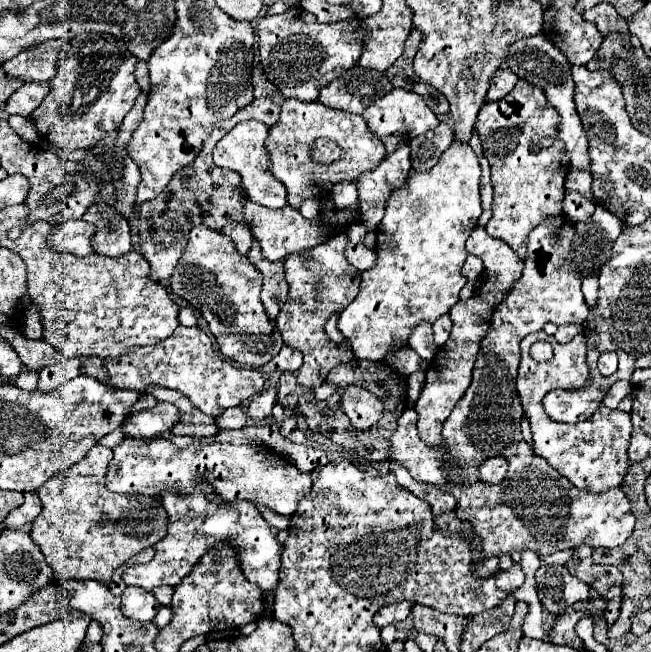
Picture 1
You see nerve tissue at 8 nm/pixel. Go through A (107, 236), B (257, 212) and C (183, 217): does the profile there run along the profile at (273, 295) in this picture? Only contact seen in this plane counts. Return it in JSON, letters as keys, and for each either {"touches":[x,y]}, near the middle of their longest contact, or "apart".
{"A":"apart","B":{"touches":[264,255]},"C":{"touches":[250,247]}}

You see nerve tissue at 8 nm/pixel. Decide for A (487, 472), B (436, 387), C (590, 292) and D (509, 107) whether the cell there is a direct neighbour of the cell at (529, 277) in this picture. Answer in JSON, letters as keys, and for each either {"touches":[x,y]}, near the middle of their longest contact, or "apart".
{"A":{"touches":[504,475]},"B":{"touches":[471,374]},"C":{"touches":[583,294]},"D":{"touches":[535,227]}}

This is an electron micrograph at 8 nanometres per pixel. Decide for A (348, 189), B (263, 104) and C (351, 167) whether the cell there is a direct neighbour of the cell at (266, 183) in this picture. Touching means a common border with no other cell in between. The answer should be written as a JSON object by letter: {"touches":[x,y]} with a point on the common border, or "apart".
{"A":"apart","B":{"touches":[253,119]},"C":{"touches":[269,166]}}

